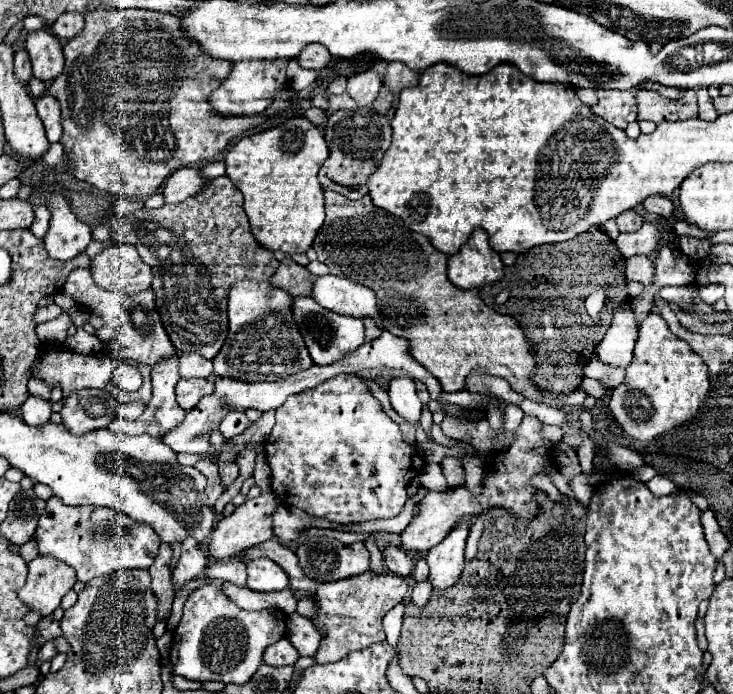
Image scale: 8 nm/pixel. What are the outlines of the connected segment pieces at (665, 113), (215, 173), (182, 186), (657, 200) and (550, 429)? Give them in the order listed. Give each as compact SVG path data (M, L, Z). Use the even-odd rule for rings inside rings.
M638 90L636 94L638 102L638 122L652 120L684 120L684 118L696 118L698 106L696 106L696 90L682 92L678 100L662 98L656 90Z
M208 162L208 164L204 164L200 170L202 170L202 176L208 176L208 180L214 180L214 178L226 174L224 162Z
M180 168L176 170L164 186L164 204L178 204L182 200L186 200L188 196L196 194L208 180L204 180L200 176L200 172L196 168Z
M648 196L642 206L650 212L650 214L660 214L664 220L670 220L674 216L674 204L672 200L668 200L666 196Z
M544 424L542 426L542 436L548 440L548 442L558 442L562 436L564 436L564 430L560 426L548 426Z

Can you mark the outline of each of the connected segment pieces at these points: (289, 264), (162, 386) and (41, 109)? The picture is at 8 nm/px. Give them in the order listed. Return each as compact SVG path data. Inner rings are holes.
M286 258L284 262L280 262L280 268L274 272L270 280L272 286L284 290L290 296L310 296L314 276L304 266Z
M168 358L168 360L162 360L160 364L156 364L156 366L152 368L152 398L150 398L144 414L142 414L138 420L134 420L134 422L130 422L130 420L126 420L126 418L118 418L118 420L114 420L108 428L116 430L116 432L122 432L122 434L140 434L140 432L146 432L146 434L150 434L152 438L162 440L172 428L176 428L176 424L180 424L180 422L184 420L184 414L186 414L186 412L176 404L174 386L176 386L178 380L180 380L180 376L178 376L178 358Z
M44 94L36 100L36 110L38 110L38 118L44 124L46 130L46 138L50 142L58 142L62 136L62 124L60 124L60 104L50 96Z

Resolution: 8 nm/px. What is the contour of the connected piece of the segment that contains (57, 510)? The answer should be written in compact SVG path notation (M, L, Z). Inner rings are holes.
M56 496L46 500L34 542L40 556L52 556L74 568L78 582L82 584L120 568L148 570L160 548L160 538L146 524L136 524L136 520L122 516L122 512L112 512L112 508L72 508L62 504Z

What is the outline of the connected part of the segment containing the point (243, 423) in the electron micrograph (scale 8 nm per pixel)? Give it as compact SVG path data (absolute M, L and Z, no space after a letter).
M230 412L220 424L220 432L224 438L234 438L240 432L244 432L248 426L250 426L250 422L246 420L246 416L242 412Z

